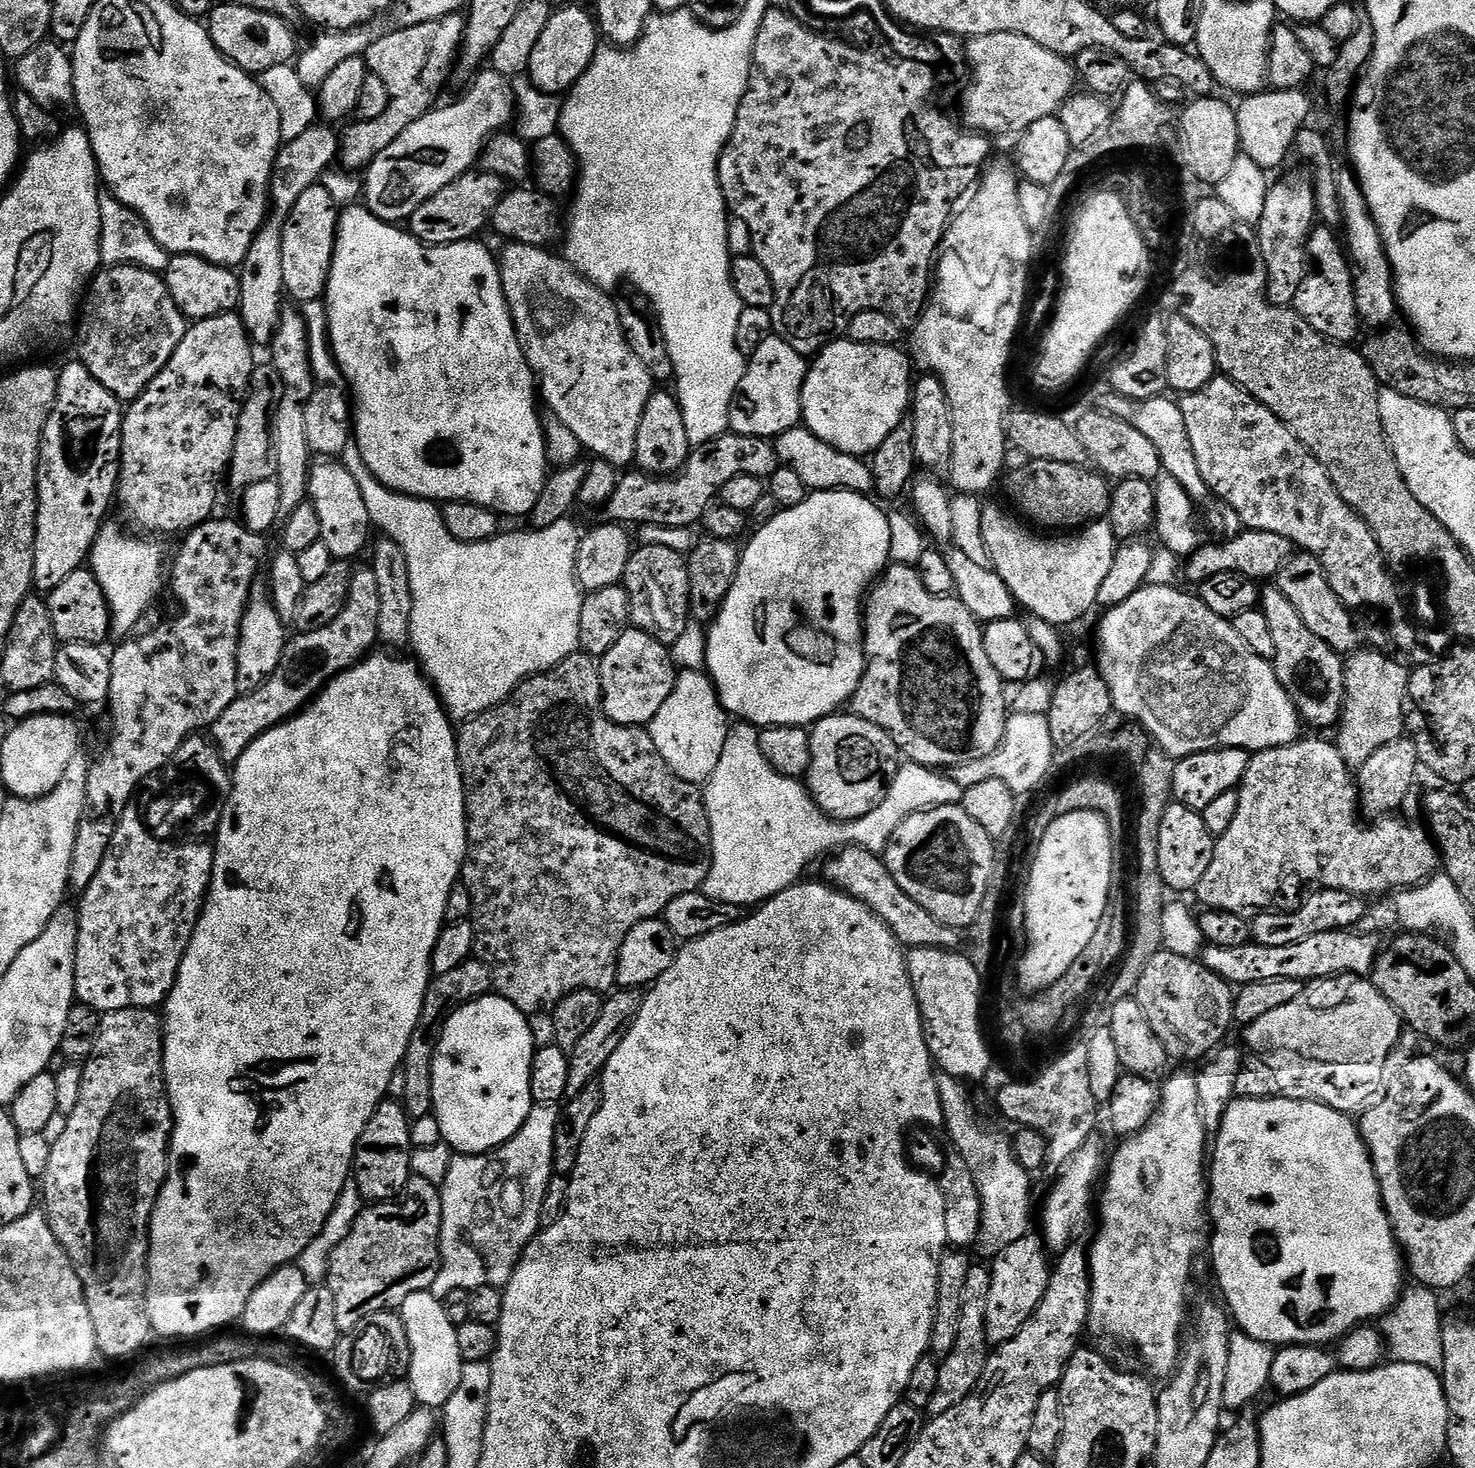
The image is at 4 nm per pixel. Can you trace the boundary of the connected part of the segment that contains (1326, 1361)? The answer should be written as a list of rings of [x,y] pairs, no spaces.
[[[1359,1325],[1349,1332],[1343,1340],[1339,1341],[1335,1358],[1325,1347],[1311,1344],[1291,1344],[1281,1347],[1271,1364],[1271,1378],[1269,1385],[1272,1390],[1276,1390],[1278,1395],[1287,1398],[1304,1393],[1306,1390],[1313,1389],[1318,1382],[1322,1382],[1332,1375],[1337,1368],[1343,1371],[1368,1372],[1372,1368],[1379,1367],[1386,1356],[1386,1345],[1383,1333],[1373,1325]]]

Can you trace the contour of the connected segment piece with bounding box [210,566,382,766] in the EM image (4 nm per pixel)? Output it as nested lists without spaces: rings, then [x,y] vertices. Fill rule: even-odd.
[[[357,567],[352,573],[348,601],[344,603],[342,614],[330,622],[330,626],[322,626],[322,630],[313,632],[301,632],[293,635],[288,641],[286,650],[282,650],[282,662],[278,662],[278,670],[270,674],[270,678],[258,690],[237,695],[236,701],[215,720],[210,729],[210,738],[216,743],[216,749],[222,754],[224,763],[232,766],[242,758],[242,754],[262,734],[266,734],[274,726],[282,721],[295,716],[297,712],[308,707],[319,696],[320,691],[328,685],[328,681],[334,679],[340,672],[347,668],[353,668],[359,664],[365,656],[369,655],[377,647],[380,635],[378,634],[378,614],[381,601],[378,598],[378,582],[374,579],[371,567]]]

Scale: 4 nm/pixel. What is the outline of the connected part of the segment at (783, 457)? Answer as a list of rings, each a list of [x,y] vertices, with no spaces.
[[[797,426],[775,437],[776,453],[783,467],[794,470],[802,477],[802,482],[810,490],[818,492],[858,492],[868,494],[873,491],[872,470],[867,459],[839,452],[834,446],[822,442],[809,428]]]

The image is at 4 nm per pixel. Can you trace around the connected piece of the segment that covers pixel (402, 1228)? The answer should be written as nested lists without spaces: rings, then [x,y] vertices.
[[[413,1175],[400,1196],[365,1207],[350,1234],[330,1254],[326,1286],[334,1294],[341,1333],[350,1331],[362,1318],[401,1307],[410,1294],[427,1292],[440,1276],[440,1189],[426,1178]]]

